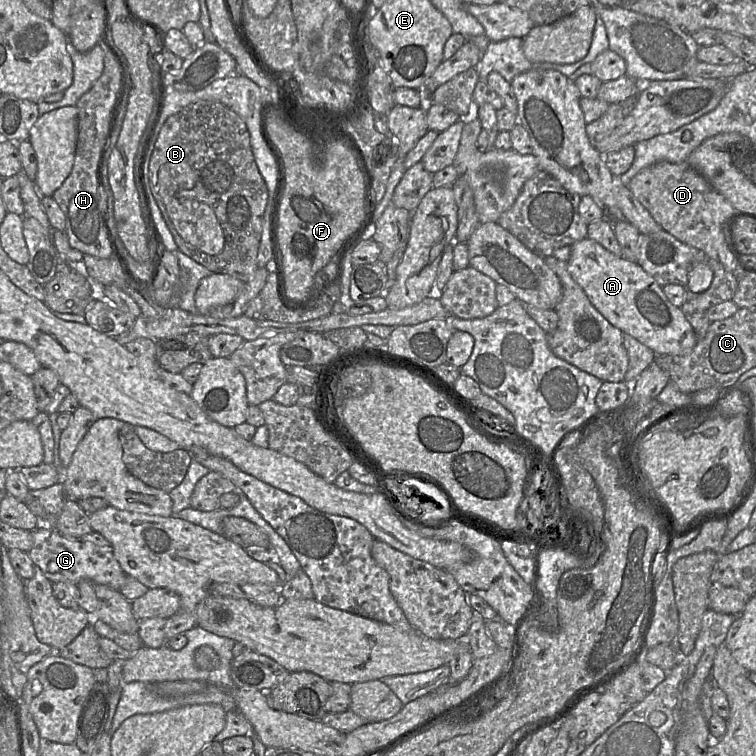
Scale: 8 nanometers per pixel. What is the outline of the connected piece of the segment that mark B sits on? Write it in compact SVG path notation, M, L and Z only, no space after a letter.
M201 100L187 105L176 114L168 117L159 131L150 157L149 179L152 185L152 192L158 200L161 213L174 237L178 249L182 253L213 273L227 274L245 283L252 279L259 268L257 255L262 235L264 214L268 204L268 189L255 162L251 149L250 134L246 124L237 113L220 102Z

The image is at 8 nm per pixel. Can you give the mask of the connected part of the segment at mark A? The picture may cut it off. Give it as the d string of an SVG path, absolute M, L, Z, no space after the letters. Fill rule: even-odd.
M587 237L570 246L567 267L573 280L611 325L650 348L657 356L682 355L694 348L698 337L682 310L667 299L662 287L638 263L614 255Z

